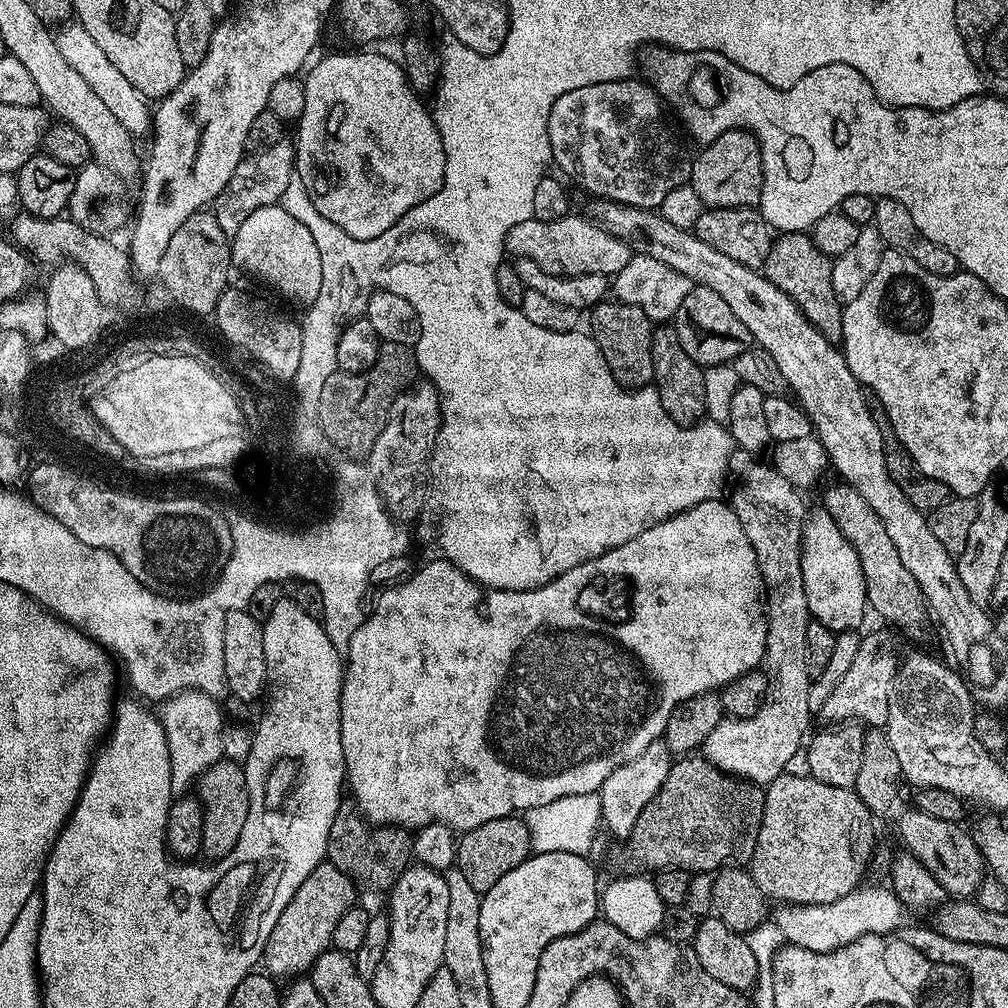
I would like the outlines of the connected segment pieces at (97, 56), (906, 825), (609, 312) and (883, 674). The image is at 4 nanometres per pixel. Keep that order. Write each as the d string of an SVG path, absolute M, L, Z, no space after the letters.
M64 22L57 28L60 29L55 29L54 37L58 50L62 50L62 58L66 58L66 62L70 62L70 66L74 66L78 74L82 74L90 90L98 94L98 99L108 107L110 114L114 114L114 118L118 118L118 122L122 122L122 126L126 126L133 138L147 137L154 124L149 101L137 88L130 86L130 82L126 82L126 77L118 70L118 66L114 66L110 58L106 58L106 53L96 45L94 38L90 38L89 32L80 23Z
M909 807L897 822L900 840L912 856L918 860L943 886L947 895L952 898L975 897L978 886L984 881L986 865L984 855L980 853L979 843L968 832L963 832L959 823L942 818L933 818L930 814L922 814L922 810Z
M605 298L591 309L591 336L596 339L598 350L602 350L602 358L606 358L606 366L610 366L610 374L621 388L643 388L653 383L654 358L652 357L652 329L654 321L638 306L630 306L615 298Z
M872 632L863 637L858 648L858 655L854 659L854 664L845 675L841 682L831 692L823 704L818 716L825 720L825 725L839 726L849 722L863 722L869 729L880 730L887 725L888 707L890 706L890 694L892 686L896 683L896 669L898 667L898 656L896 660L896 644L892 641L892 636L888 632Z

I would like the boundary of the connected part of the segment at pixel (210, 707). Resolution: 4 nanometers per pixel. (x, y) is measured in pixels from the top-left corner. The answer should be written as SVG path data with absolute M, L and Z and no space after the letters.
M197 691L179 692L159 705L158 715L168 739L173 777L192 775L192 778L199 778L207 768L225 759L223 734L226 721L220 713L220 705L219 699Z

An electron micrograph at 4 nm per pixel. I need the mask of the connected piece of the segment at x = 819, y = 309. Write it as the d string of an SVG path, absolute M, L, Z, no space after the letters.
M790 232L781 235L773 243L762 271L767 280L772 282L774 286L778 286L778 290L782 290L782 294L789 296L800 307L804 317L823 336L828 337L833 342L840 340L840 331L842 330L842 301L839 300L832 289L832 260L827 256L823 256L818 250L818 246L814 246L811 235L803 232Z

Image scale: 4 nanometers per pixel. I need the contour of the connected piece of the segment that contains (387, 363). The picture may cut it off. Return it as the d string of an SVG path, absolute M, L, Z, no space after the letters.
M381 343L378 358L370 370L338 370L330 374L330 378L326 378L326 386L322 386L322 398L318 402L316 415L323 439L329 440L338 451L352 456L348 458L367 457L374 442L378 442L378 434L382 434L382 426L386 426L393 400L413 383L417 372L416 357L409 345Z

